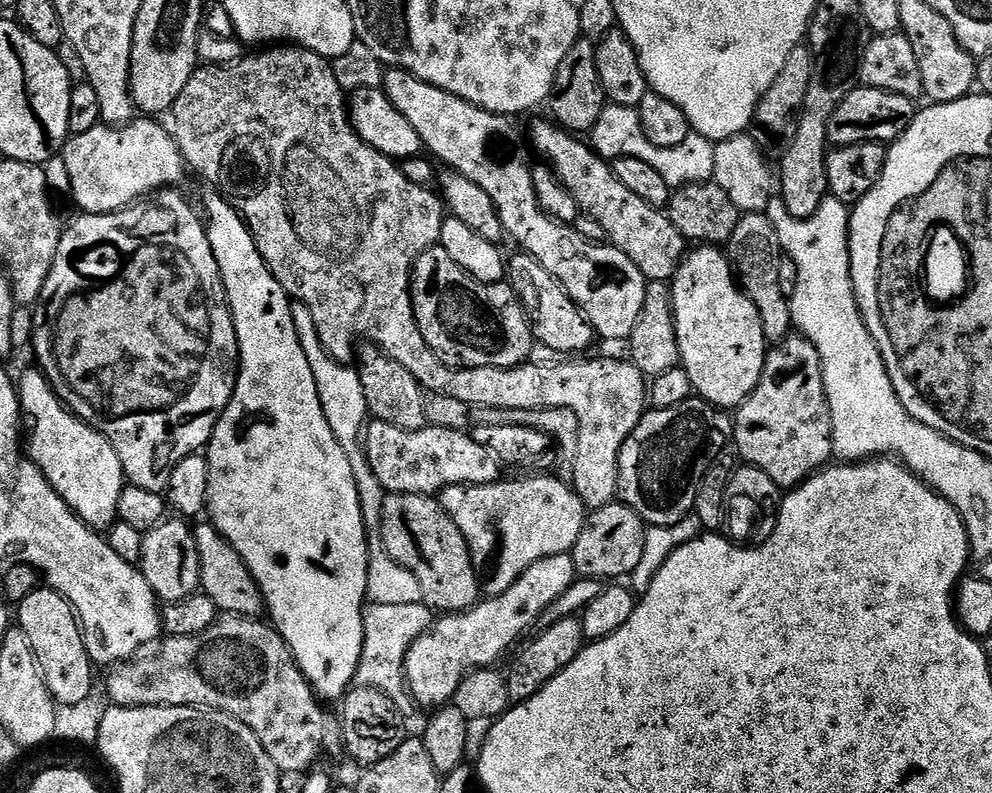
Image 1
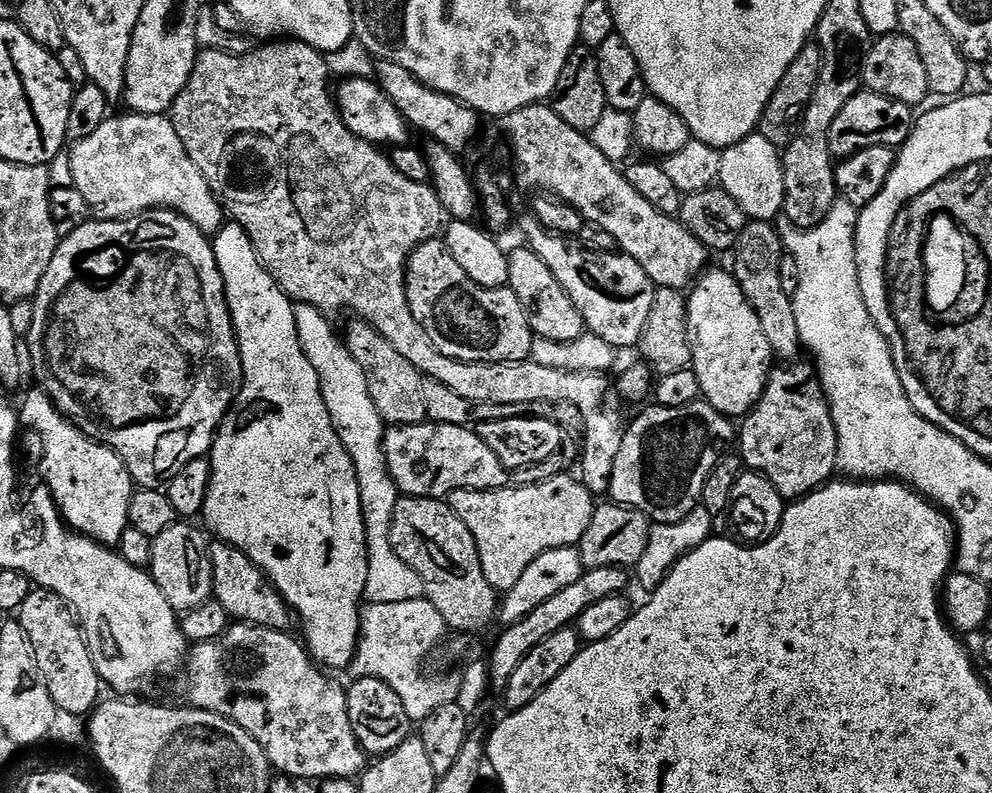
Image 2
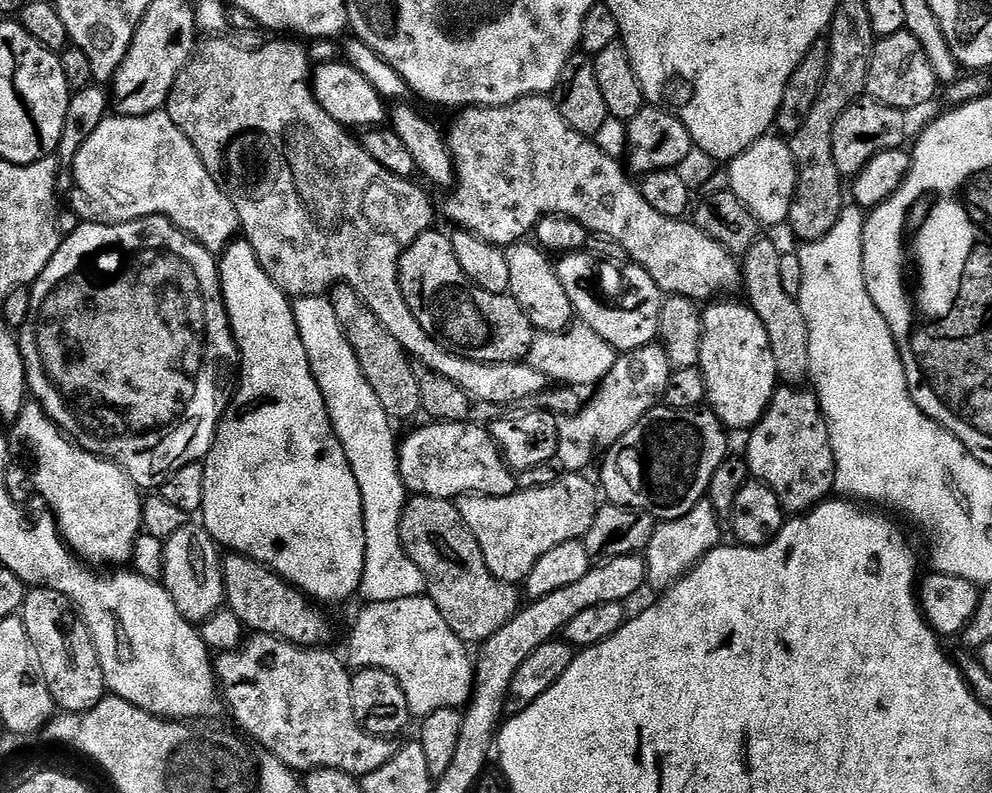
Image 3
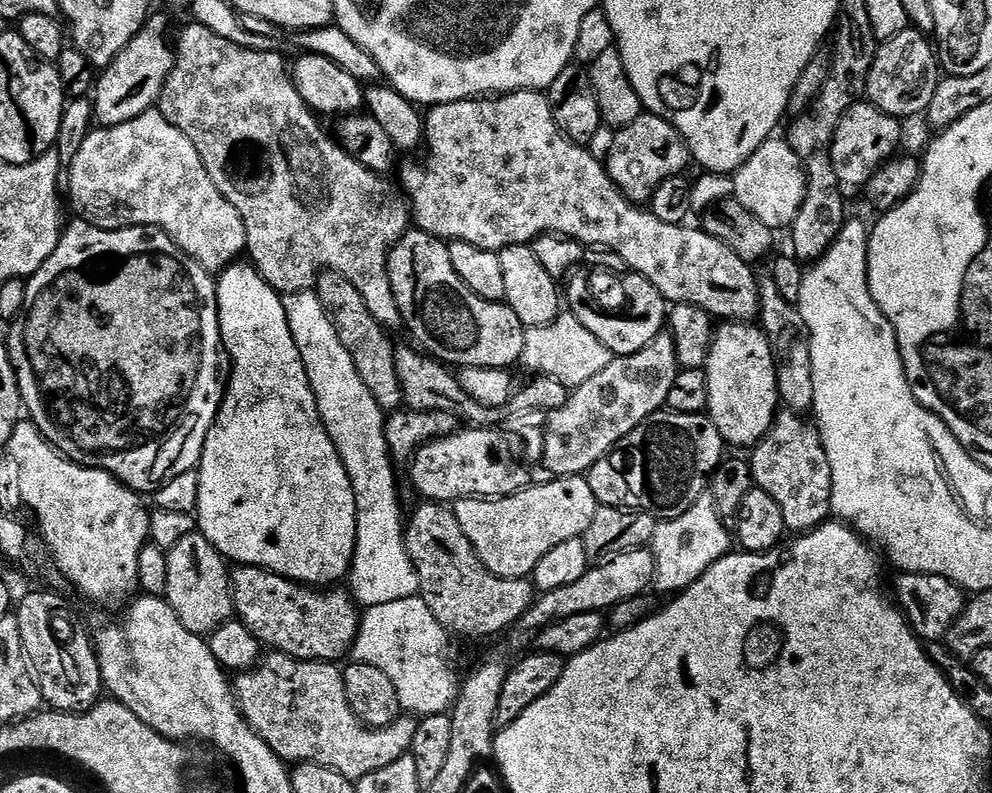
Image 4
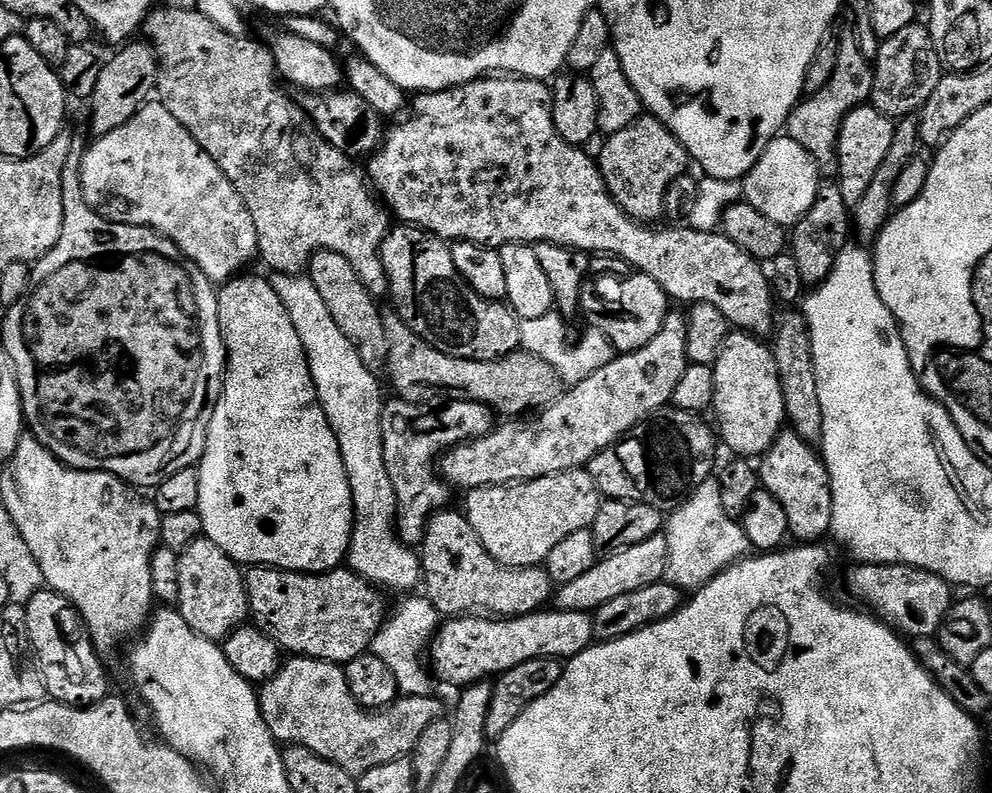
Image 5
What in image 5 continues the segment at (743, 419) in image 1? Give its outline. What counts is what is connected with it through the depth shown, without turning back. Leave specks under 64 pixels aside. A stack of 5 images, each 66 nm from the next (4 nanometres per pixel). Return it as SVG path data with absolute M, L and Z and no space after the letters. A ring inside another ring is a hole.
M781 431L758 464L758 480L763 491L774 497L786 512L788 531L800 542L820 542L832 530L832 491L828 468L821 453L797 432Z

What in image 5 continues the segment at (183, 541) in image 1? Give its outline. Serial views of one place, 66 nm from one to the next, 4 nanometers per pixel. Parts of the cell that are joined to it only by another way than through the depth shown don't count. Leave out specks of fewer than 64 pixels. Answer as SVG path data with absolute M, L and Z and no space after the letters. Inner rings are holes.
M206 538L195 540L179 553L179 558L176 604L181 619L199 636L217 642L227 640L228 635L241 627L249 615L246 576L241 565Z

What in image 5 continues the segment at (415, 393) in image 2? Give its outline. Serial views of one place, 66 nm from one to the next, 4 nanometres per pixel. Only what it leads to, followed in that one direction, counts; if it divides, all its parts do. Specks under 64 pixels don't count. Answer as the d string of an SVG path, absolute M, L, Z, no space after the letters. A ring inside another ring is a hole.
M317 254L310 265L310 279L322 300L329 307L334 322L356 348L362 362L371 370L387 365L388 340L384 329L385 317L376 309L370 293L364 289L365 281L344 258L335 254Z

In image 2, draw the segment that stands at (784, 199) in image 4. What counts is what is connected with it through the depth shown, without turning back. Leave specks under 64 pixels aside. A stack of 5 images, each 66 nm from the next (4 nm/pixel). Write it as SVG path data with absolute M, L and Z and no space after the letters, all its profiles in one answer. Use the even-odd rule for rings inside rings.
M753 134L747 136L742 142L723 149L720 152L720 158L721 172L718 181L719 187L724 188L726 194L730 194L730 198L734 198L734 202L738 202L738 206L742 206L742 210L749 221L775 221L784 210L784 161L781 149L776 148L770 142L766 142L764 136Z

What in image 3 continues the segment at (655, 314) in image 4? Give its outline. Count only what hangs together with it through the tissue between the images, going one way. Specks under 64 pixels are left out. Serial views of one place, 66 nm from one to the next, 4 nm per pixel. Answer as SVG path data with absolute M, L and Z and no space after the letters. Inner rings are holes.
M581 250L569 251L559 261L555 261L554 267L566 294L572 303L572 311L582 323L594 330L599 338L605 340L616 349L617 353L633 352L642 346L653 343L657 339L660 326L660 311L665 302L659 286L650 278L650 274L642 267L628 266L623 269L623 283L626 285L622 304L611 304L611 299L603 295L596 296L592 289L592 268L588 265L589 253Z

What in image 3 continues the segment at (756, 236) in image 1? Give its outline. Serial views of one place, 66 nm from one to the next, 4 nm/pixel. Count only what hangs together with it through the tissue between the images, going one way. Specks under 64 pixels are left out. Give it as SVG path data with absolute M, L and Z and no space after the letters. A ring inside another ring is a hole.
M756 239L742 253L742 292L748 307L762 318L766 326L766 338L770 338L770 350L774 350L774 366L779 379L788 386L800 386L805 383L810 366L810 342L806 318L800 309L797 297L786 294L782 287L782 252L776 249L772 240Z

